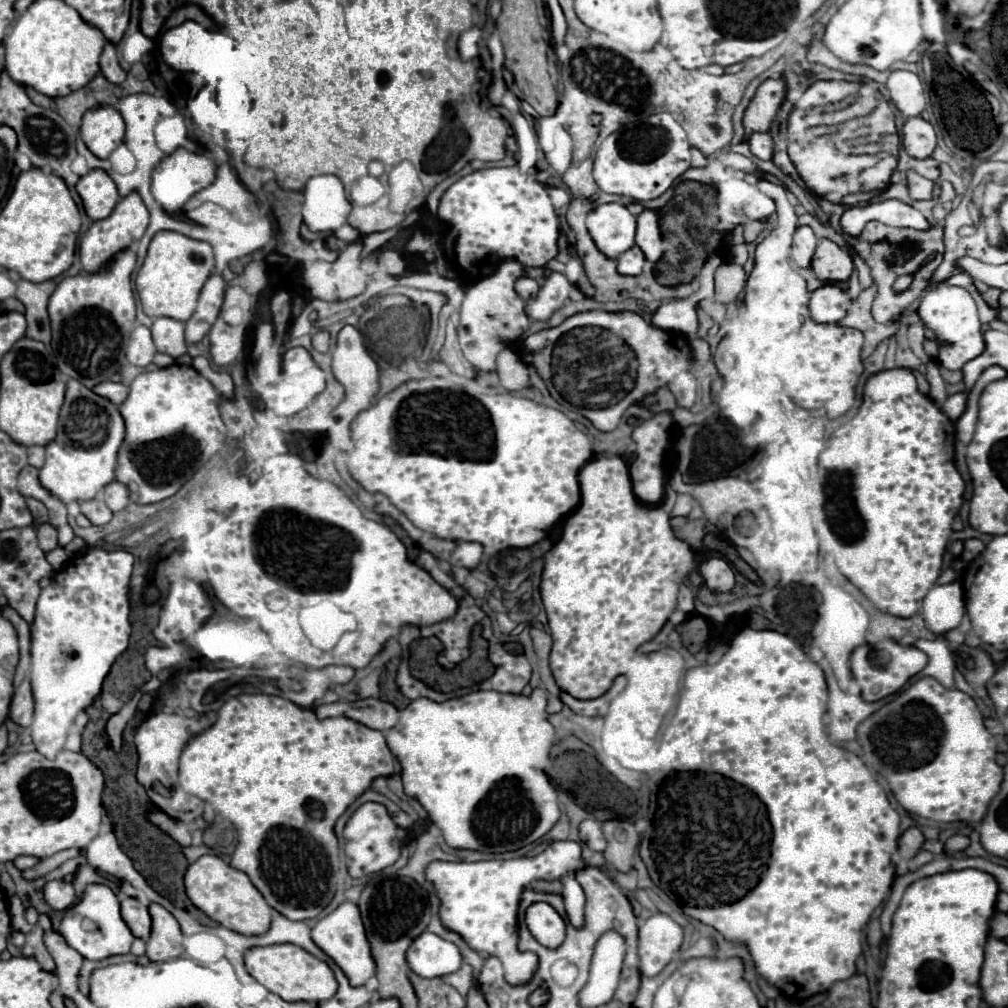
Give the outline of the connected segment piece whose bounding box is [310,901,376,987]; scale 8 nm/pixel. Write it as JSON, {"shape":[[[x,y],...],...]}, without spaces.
{"shape":[[[350,901],[342,903],[338,909],[334,909],[330,915],[322,917],[312,927],[312,941],[344,971],[344,975],[350,979],[352,987],[366,985],[366,981],[374,975],[376,965],[370,955],[370,947],[366,943],[366,931],[362,927],[362,919],[358,915],[358,907]]]}

